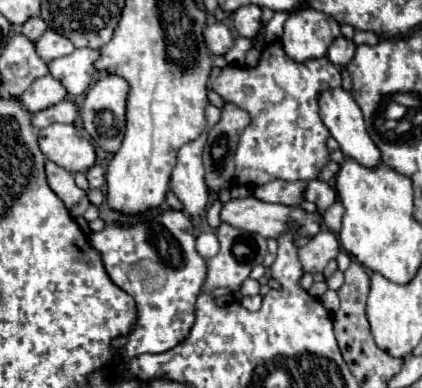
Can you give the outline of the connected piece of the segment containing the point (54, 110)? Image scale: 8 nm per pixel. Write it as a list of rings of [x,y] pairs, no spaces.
[[[60,101],[48,109],[42,109],[38,113],[30,113],[30,121],[36,129],[48,127],[50,123],[74,123],[78,117],[78,109],[70,101]]]

